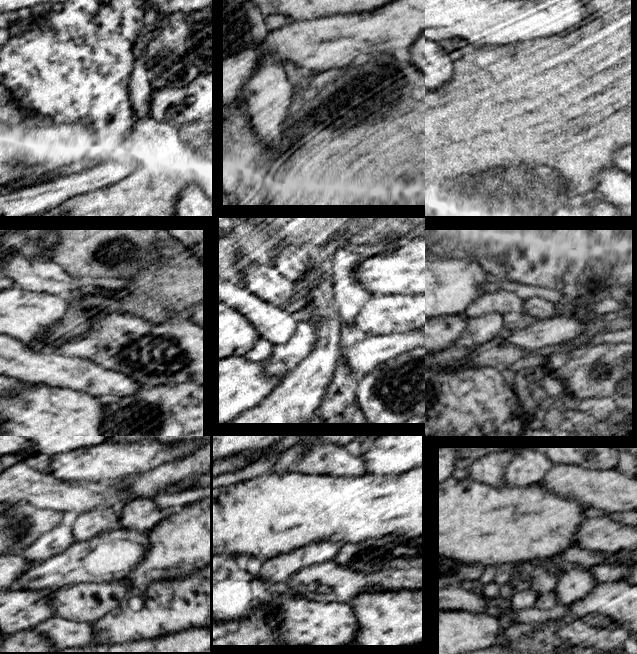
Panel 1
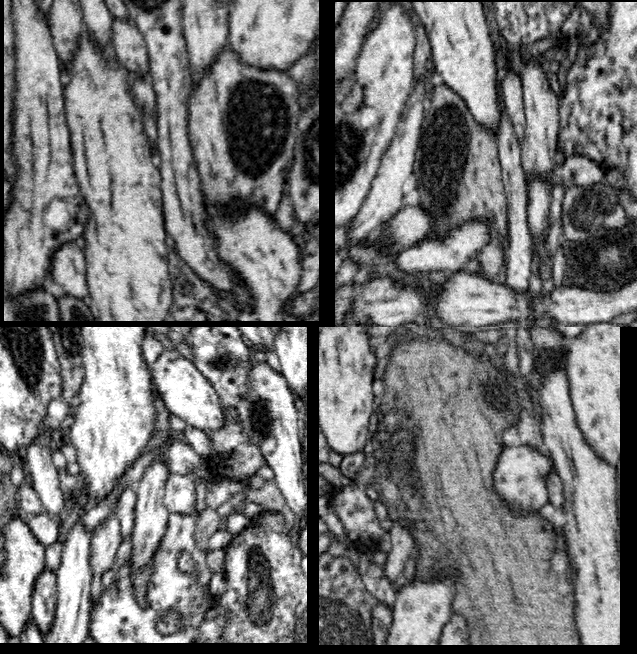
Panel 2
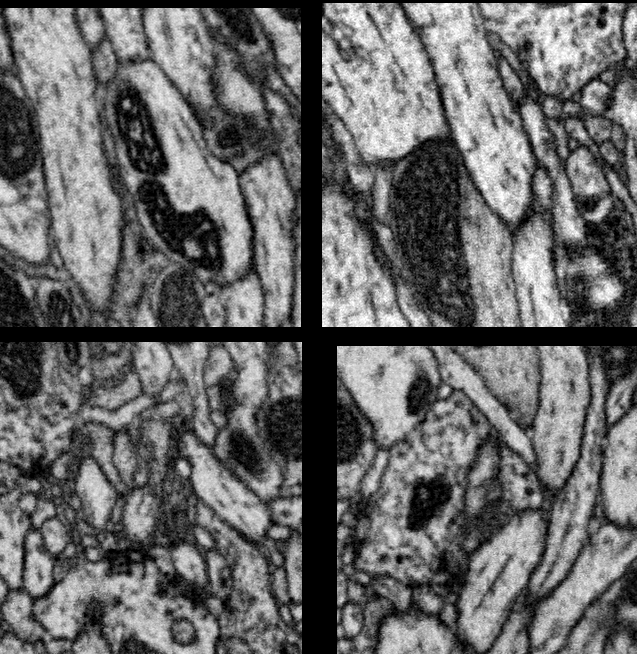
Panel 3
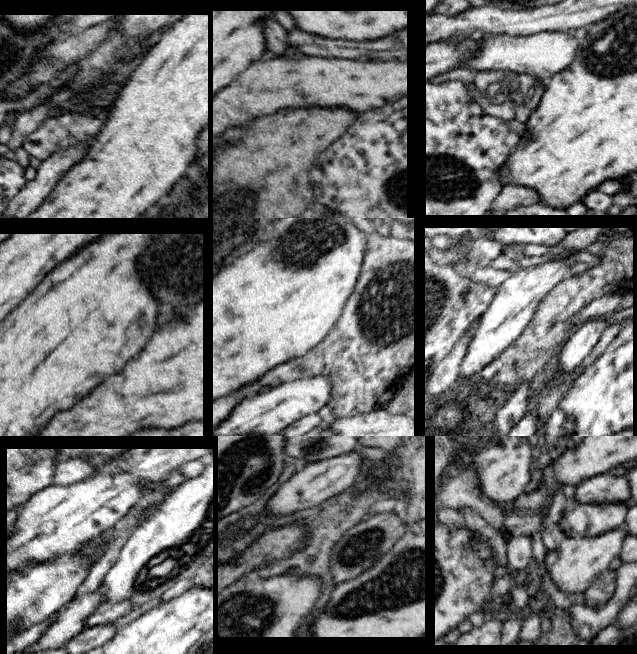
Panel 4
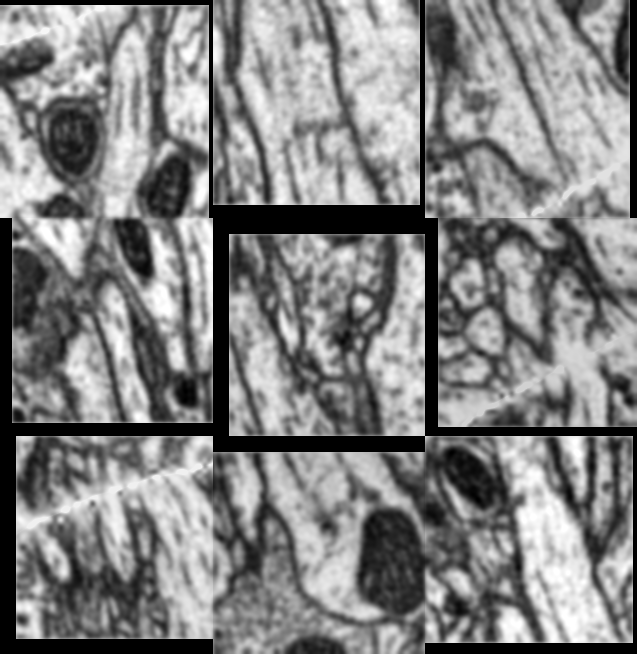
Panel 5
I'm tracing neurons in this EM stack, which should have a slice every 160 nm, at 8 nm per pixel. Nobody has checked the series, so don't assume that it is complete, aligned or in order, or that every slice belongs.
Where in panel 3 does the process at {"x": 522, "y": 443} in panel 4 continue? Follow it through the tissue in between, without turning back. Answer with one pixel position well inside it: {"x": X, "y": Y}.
{"x": 98, "y": 498}

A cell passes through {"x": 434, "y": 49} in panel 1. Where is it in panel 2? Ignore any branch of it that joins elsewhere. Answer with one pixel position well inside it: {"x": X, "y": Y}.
{"x": 521, "y": 475}

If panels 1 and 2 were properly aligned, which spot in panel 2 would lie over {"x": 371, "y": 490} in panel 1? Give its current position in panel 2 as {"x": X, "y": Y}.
{"x": 134, "y": 346}

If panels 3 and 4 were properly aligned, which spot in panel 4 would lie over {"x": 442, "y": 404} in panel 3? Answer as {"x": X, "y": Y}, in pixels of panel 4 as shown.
{"x": 332, "y": 217}

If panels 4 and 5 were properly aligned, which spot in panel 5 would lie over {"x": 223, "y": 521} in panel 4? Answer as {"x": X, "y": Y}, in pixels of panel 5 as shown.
{"x": 139, "y": 352}

